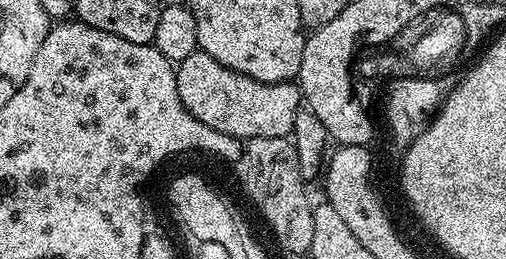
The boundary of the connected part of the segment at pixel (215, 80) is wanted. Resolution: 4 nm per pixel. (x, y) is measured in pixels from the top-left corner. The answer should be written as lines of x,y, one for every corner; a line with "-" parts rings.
197,51
190,58
179,61
175,65
176,81
178,82
178,98
182,98
182,106
198,118
198,122
206,122
206,126
214,126
214,130
222,130
222,134
230,134
241,142
254,138
291,137
294,118
302,106
300,85
296,82
260,82
241,72
222,66
210,54

